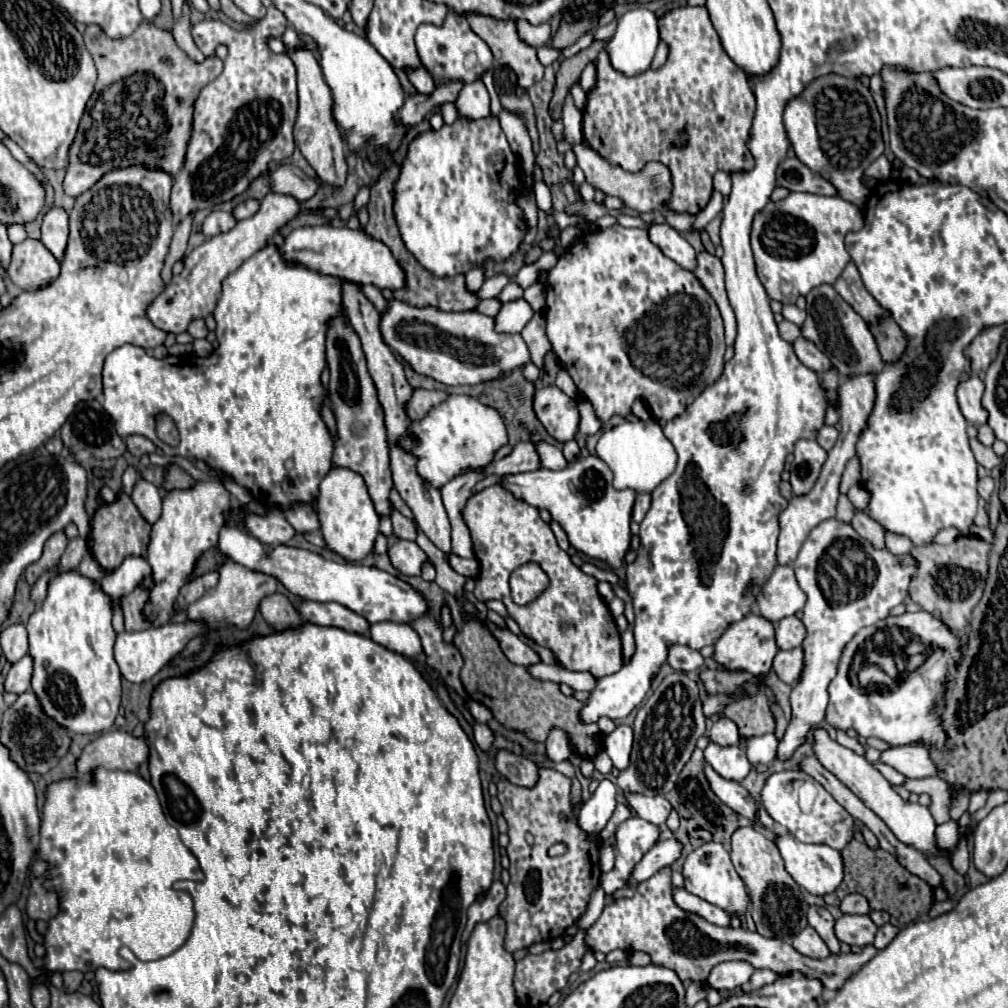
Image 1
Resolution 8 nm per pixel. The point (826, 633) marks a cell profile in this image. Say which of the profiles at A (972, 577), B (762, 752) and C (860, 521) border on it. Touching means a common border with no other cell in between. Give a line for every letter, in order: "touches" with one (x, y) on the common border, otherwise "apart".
A: touches (912, 575)
B: touches (776, 749)
C: touches (866, 539)

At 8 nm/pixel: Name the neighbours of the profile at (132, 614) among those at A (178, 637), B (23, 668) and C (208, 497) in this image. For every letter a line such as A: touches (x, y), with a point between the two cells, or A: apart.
A: touches (138, 630)
B: apart
C: touches (145, 606)

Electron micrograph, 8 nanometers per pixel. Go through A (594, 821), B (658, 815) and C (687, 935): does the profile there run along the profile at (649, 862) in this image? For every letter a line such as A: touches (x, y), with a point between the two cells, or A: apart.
A: apart
B: apart
C: touches (652, 875)

